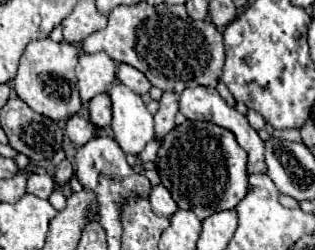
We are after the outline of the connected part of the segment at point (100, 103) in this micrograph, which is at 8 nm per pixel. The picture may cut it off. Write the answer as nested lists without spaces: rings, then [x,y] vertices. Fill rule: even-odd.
[[[107,92],[97,94],[89,102],[89,114],[91,114],[91,122],[97,128],[107,128],[111,124],[111,98]]]

